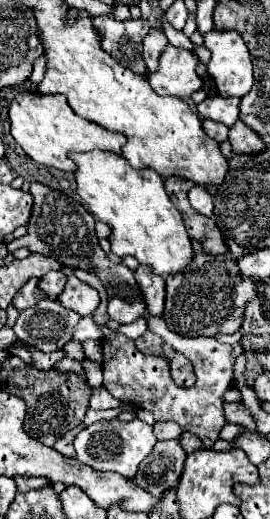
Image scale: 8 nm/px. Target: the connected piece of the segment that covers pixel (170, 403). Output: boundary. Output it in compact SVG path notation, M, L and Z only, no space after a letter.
M145 313L143 317L147 319L149 331L157 333L169 347L183 353L193 363L195 375L197 375L195 385L189 389L179 389L173 383L173 379L169 377L169 367L167 367L165 359L143 355L135 347L133 339L125 337L121 333L113 333L101 345L103 347L103 387L115 399L119 399L123 403L131 403L131 397L133 397L133 403L137 407L143 407L149 411L149 405L151 405L151 413L157 421L165 421L165 419L175 421L183 427L183 431L199 435L203 439L205 447L211 447L219 439L219 431L225 425L223 393L233 383L233 365L235 365L235 359L243 353L241 343L225 345L211 337L187 339L187 337L181 337L181 335L169 331L163 317L153 317L149 313Z

